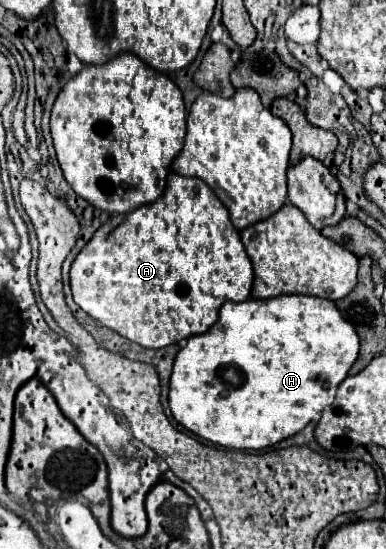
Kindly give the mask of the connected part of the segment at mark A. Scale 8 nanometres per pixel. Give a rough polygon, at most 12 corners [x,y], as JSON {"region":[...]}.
{"region":[[170,174],[70,268],[74,302],[144,348],[250,298],[224,204]]}

